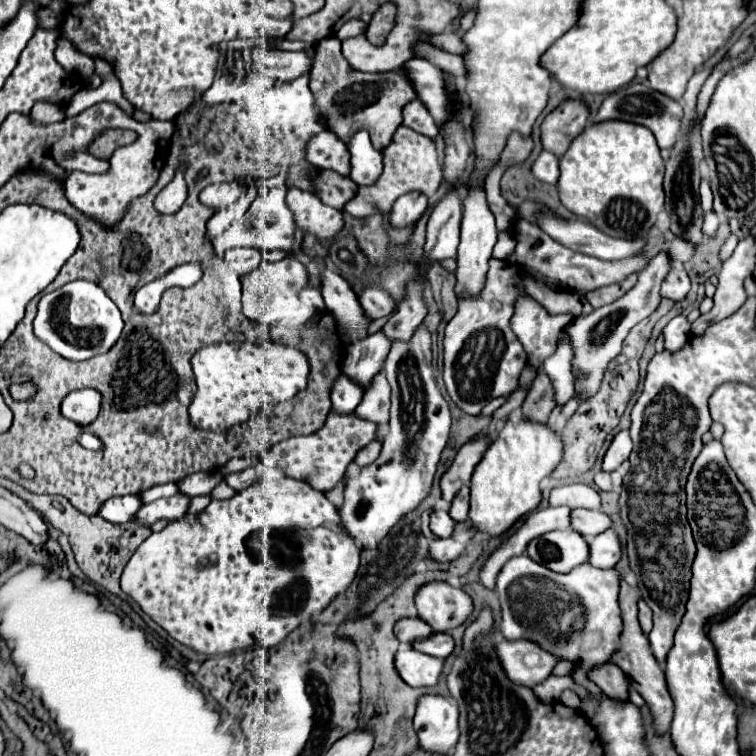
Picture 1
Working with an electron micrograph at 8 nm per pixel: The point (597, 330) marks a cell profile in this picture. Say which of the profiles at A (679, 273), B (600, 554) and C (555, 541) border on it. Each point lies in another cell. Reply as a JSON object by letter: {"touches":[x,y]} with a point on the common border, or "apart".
{"A":{"touches":[663,280]},"B":"apart","C":"apart"}

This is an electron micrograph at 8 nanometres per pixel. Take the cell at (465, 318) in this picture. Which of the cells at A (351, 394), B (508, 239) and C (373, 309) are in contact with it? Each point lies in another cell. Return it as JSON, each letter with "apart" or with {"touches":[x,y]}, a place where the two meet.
{"A":"apart","B":{"touches":[498,259]},"C":"apart"}

